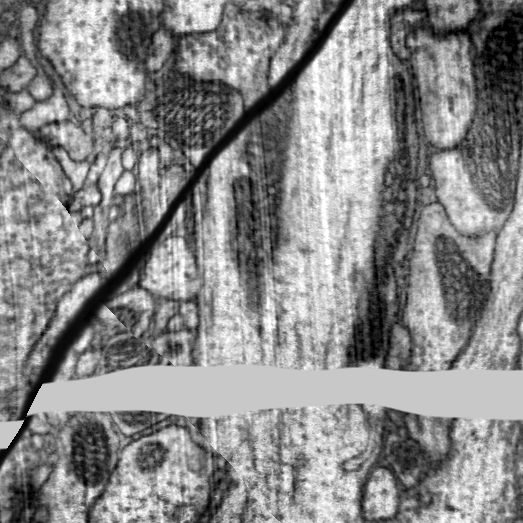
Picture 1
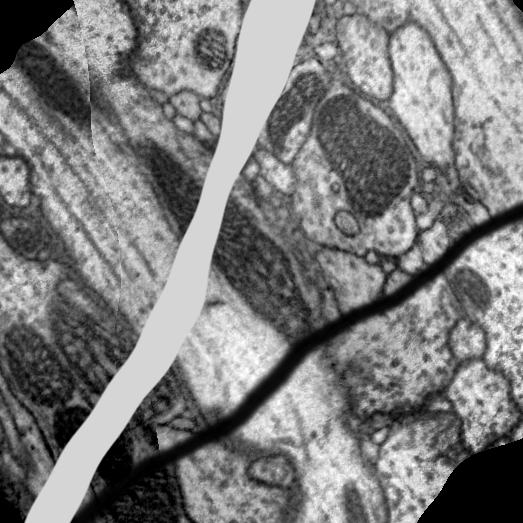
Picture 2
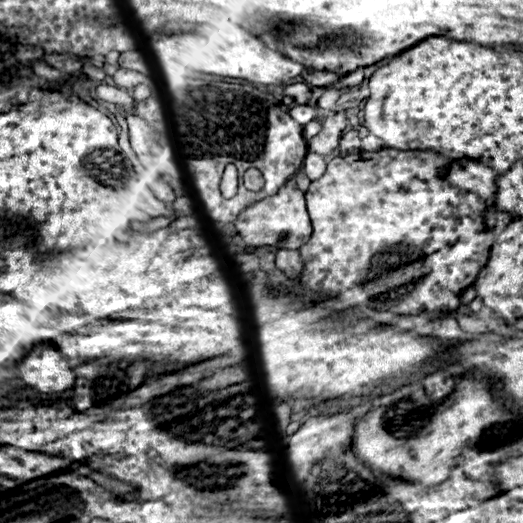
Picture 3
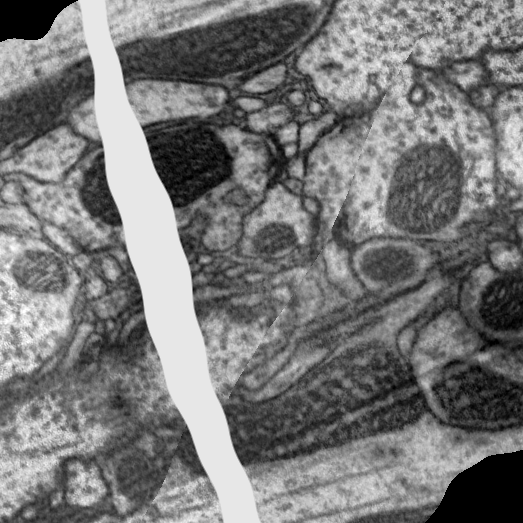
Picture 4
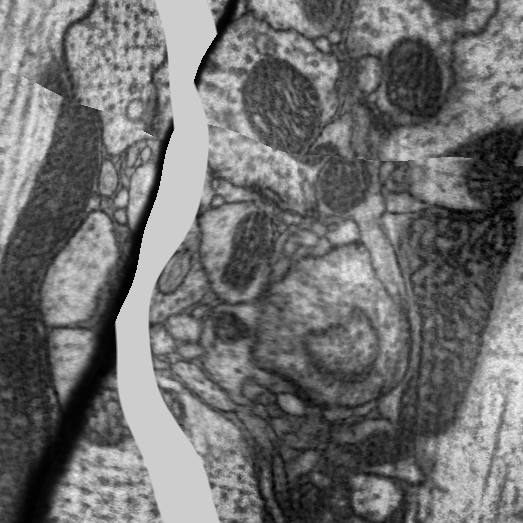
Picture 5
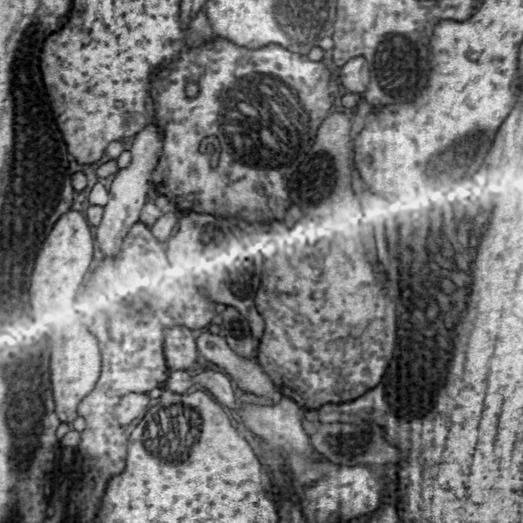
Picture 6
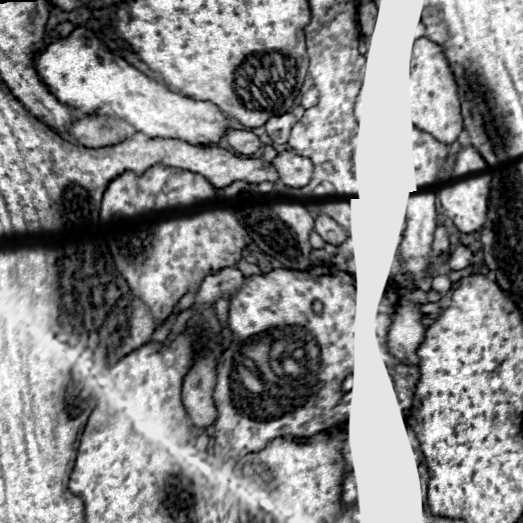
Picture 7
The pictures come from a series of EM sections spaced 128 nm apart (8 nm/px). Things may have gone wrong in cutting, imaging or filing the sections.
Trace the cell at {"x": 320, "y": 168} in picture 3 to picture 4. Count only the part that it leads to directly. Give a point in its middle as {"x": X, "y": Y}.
{"x": 295, "y": 170}

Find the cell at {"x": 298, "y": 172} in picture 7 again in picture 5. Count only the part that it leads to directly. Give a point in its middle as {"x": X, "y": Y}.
{"x": 158, "y": 338}

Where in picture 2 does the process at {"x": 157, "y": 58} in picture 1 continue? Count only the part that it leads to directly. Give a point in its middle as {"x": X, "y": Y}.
{"x": 466, "y": 340}

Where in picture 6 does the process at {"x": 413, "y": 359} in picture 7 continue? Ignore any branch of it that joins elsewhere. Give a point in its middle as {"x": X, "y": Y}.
{"x": 128, "y": 194}

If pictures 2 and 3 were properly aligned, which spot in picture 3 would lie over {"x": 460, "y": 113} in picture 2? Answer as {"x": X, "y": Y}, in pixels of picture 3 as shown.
{"x": 251, "y": 20}

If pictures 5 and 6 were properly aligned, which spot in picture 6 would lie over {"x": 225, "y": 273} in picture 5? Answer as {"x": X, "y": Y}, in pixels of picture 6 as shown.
{"x": 228, "y": 279}

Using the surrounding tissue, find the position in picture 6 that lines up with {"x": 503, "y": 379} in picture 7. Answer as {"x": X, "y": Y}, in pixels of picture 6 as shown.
{"x": 81, "y": 58}

